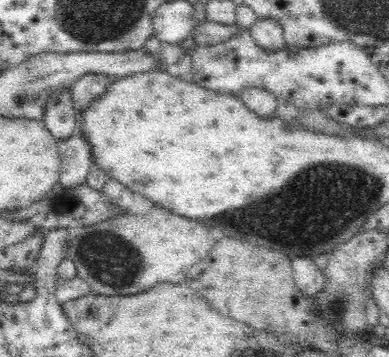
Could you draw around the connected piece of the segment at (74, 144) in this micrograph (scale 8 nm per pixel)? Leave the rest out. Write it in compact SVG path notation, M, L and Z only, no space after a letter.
M78 131L68 139L57 140L56 146L61 158L59 182L67 189L85 183L89 169L95 165L92 148Z

